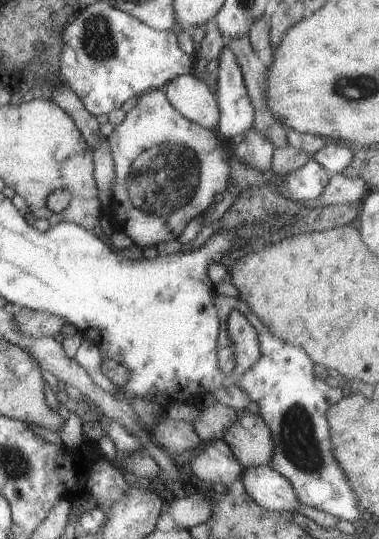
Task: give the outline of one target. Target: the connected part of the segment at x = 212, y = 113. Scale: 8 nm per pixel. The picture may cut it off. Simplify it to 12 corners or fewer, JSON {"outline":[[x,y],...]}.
{"outline":[[185,73],[161,89],[177,113],[206,130],[219,117],[215,94]]}

